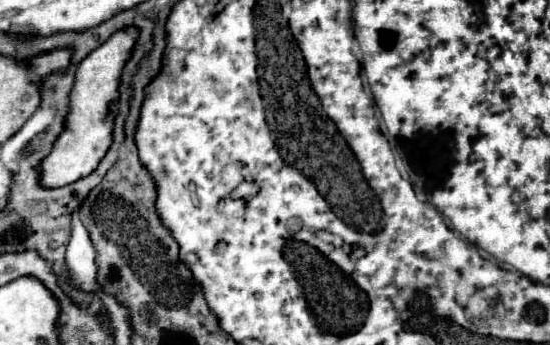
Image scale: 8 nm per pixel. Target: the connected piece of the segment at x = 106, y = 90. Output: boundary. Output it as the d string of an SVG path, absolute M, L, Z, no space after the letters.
M136 26L114 32L100 48L96 48L82 60L76 72L76 82L74 82L72 96L70 96L72 108L66 120L66 132L56 140L54 150L40 164L40 172L42 172L40 182L46 188L58 188L58 186L72 184L80 178L86 178L98 168L100 160L110 150L114 124L106 124L106 118L110 114L110 104L118 100L120 96L122 68L130 60L136 48L138 36L140 36L140 30Z

